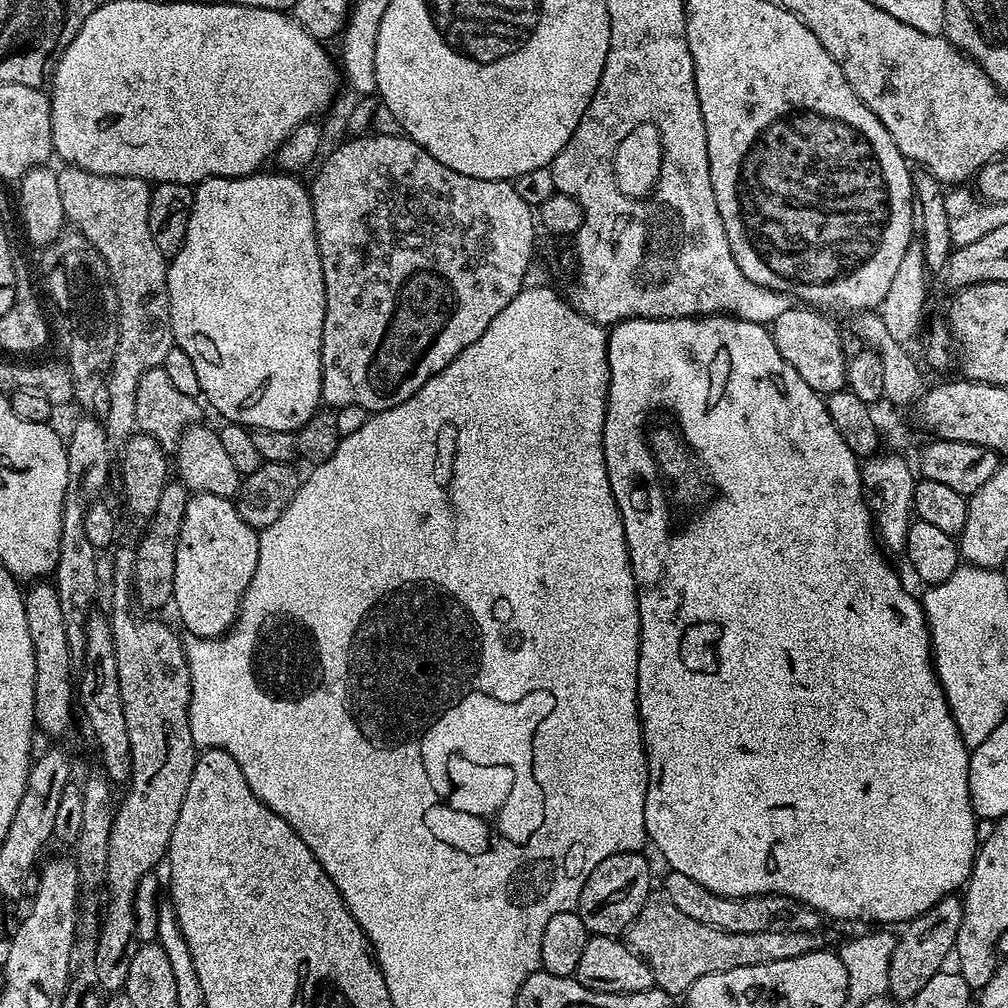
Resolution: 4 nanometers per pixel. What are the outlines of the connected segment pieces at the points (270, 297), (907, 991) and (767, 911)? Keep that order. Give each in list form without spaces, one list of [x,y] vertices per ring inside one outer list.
[[[261,170],[252,173],[251,176],[210,176],[200,181],[194,188],[194,199],[190,204],[188,213],[188,229],[184,244],[178,250],[178,254],[171,257],[168,265],[168,305],[170,306],[170,322],[172,323],[171,339],[175,347],[186,350],[190,362],[194,362],[194,371],[198,374],[198,382],[203,399],[208,399],[218,411],[225,417],[225,421],[233,424],[243,424],[245,428],[265,428],[266,430],[286,430],[287,432],[297,433],[300,431],[310,417],[321,407],[322,397],[320,387],[322,386],[322,374],[320,373],[320,347],[322,346],[322,326],[324,325],[324,311],[326,310],[326,294],[324,293],[324,275],[322,274],[322,262],[318,254],[318,242],[316,241],[316,231],[314,230],[314,214],[312,213],[312,198],[309,189],[303,179],[297,178],[292,174],[285,174],[279,170]]]
[[[955,895],[946,896],[921,916],[903,925],[904,933],[895,937],[893,953],[889,958],[888,989],[897,1001],[908,1002],[916,996],[918,990],[945,967],[944,959],[953,955],[960,919],[964,913],[963,903]]]
[[[669,871],[664,880],[663,895],[682,914],[694,918],[694,922],[702,922],[706,926],[721,928],[727,932],[765,932],[768,928],[775,928],[791,914],[794,909],[793,901],[787,896],[719,896],[706,886],[698,886],[694,878],[686,878],[686,874]]]

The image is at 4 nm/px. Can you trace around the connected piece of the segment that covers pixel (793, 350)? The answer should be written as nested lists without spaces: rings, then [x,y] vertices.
[[[794,306],[773,320],[770,331],[778,354],[798,370],[798,374],[815,392],[827,394],[841,391],[846,384],[846,351],[840,332],[827,320],[827,315],[808,306]]]

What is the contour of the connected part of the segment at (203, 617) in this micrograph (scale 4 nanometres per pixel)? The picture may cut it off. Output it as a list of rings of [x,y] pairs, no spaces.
[[[198,492],[189,495],[188,505],[184,511],[182,518],[182,526],[179,534],[176,535],[176,553],[174,554],[174,570],[172,571],[172,595],[171,603],[176,603],[176,612],[180,615],[180,620],[186,627],[192,631],[191,635],[196,638],[220,638],[225,635],[233,627],[236,613],[242,607],[244,591],[248,589],[248,582],[252,578],[252,571],[256,569],[256,559],[258,558],[258,546],[260,538],[257,529],[251,528],[246,522],[242,522],[242,518],[236,510],[235,503],[227,496],[219,496],[218,494],[206,494]]]

